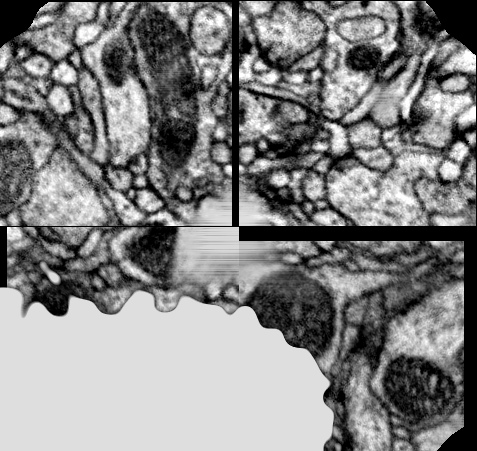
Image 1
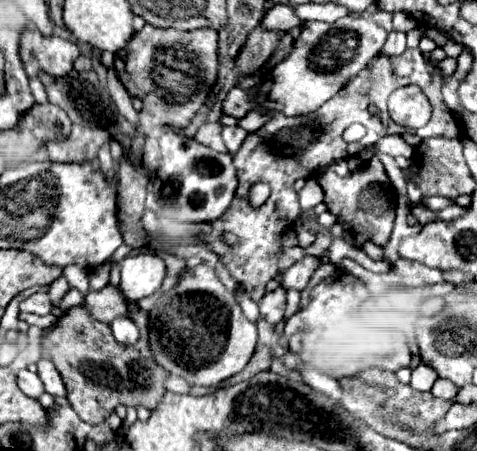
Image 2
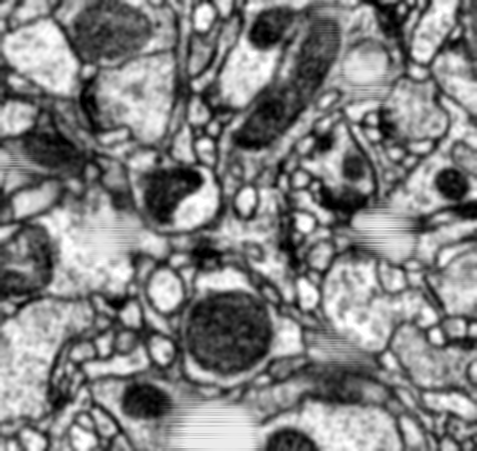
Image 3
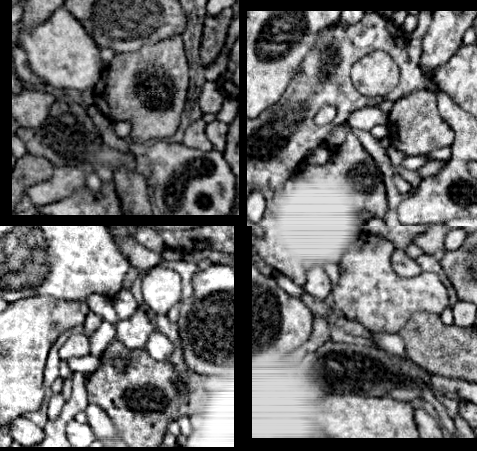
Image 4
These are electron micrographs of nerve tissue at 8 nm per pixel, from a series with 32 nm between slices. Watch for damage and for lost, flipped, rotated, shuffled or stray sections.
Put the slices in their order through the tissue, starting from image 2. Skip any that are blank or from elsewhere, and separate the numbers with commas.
2, 4, 3, 1

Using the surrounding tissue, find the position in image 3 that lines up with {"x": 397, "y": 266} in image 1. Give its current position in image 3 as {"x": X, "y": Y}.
{"x": 345, "y": 358}

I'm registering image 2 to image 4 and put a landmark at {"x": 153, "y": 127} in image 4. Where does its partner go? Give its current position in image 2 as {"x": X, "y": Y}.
{"x": 166, "y": 113}

